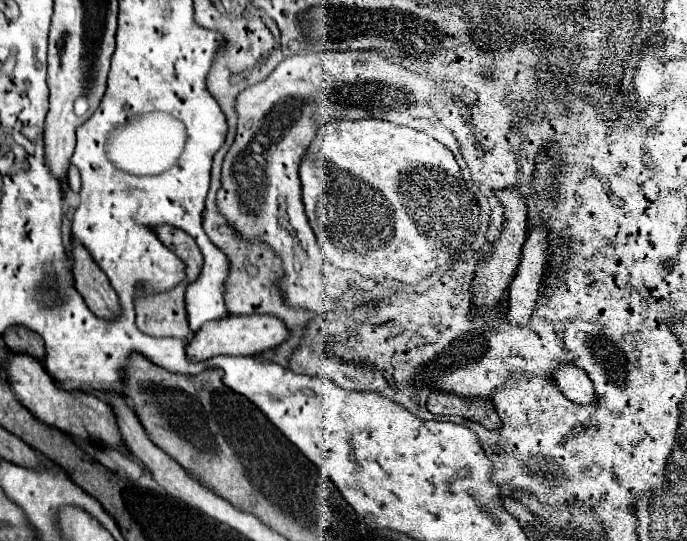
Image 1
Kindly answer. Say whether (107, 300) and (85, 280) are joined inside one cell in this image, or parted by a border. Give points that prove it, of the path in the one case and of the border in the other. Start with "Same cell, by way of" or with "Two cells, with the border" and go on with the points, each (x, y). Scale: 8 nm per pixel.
Same cell, by way of (103, 292)

